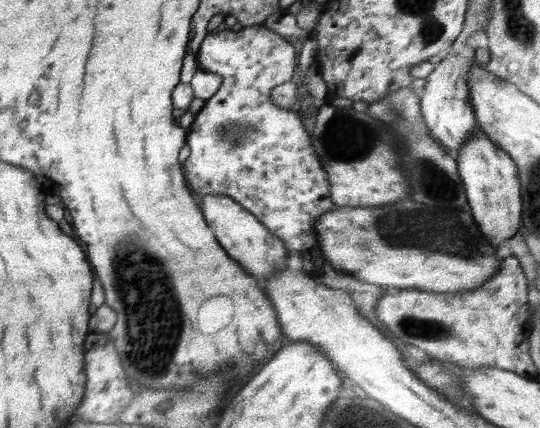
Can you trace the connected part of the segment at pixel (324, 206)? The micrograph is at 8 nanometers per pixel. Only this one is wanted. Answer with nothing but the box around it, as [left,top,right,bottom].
[182,23,334,254]

